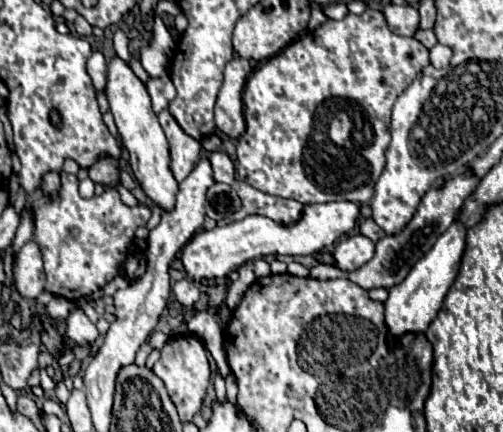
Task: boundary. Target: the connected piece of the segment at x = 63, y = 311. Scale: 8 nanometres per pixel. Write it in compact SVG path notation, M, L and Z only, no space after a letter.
M54 296L50 300L50 304L46 306L46 316L48 320L60 320L60 318L66 318L68 316L68 310L70 310L70 302L62 296Z

